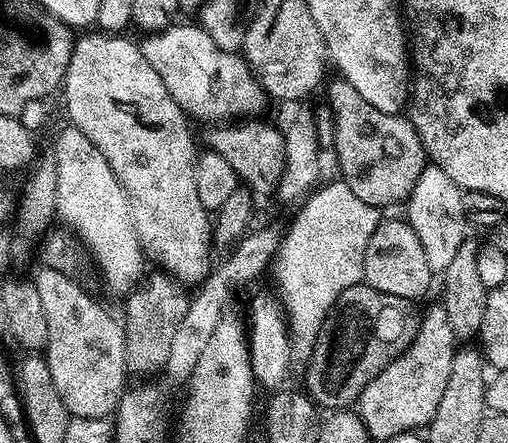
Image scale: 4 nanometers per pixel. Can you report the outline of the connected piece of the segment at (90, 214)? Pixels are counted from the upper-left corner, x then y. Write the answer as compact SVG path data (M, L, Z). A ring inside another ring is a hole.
M64 126L64 129L56 136L54 145L56 154L56 210L55 215L65 220L67 227L78 237L79 243L86 249L87 255L96 259L104 280L116 292L127 293L136 287L141 279L146 257L140 249L140 243L134 230L134 222L130 218L130 206L128 195L124 193L124 187L120 180L110 168L110 162L102 156L102 150L82 134L82 130L71 126Z

